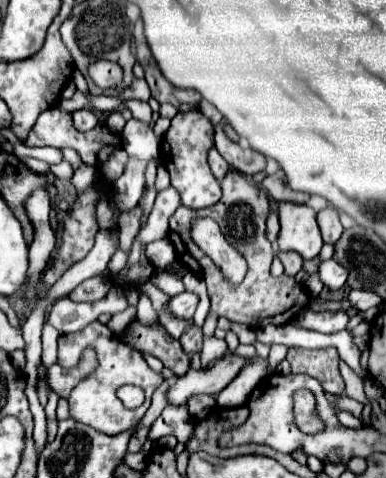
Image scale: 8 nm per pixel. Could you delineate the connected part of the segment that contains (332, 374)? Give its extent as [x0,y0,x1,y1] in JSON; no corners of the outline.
[287,347,345,395]

